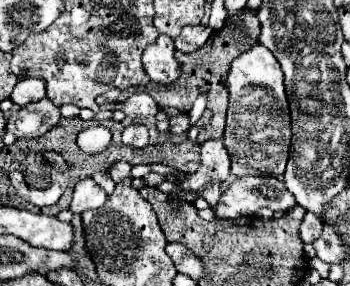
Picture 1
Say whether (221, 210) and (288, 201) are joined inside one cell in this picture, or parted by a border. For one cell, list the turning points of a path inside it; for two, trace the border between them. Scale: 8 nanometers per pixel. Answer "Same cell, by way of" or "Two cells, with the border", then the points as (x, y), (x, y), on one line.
Same cell, by way of (234, 207)

